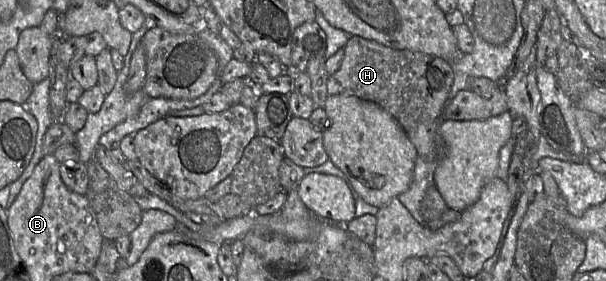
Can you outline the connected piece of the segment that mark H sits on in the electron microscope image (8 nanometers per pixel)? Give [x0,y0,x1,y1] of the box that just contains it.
[328,36,454,161]

